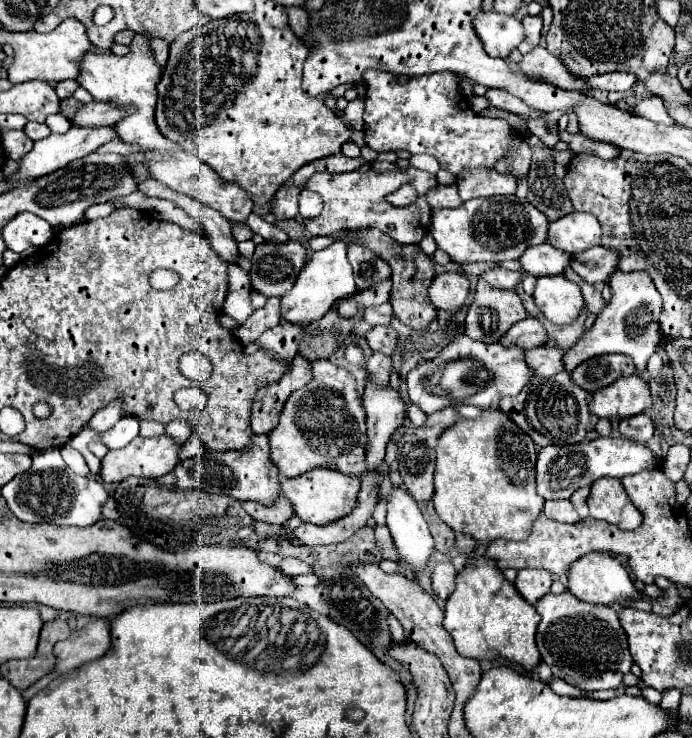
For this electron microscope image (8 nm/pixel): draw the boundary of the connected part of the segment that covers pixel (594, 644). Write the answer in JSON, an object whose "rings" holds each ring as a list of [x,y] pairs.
{"rings":[[[570,592],[546,594],[534,608],[542,616],[536,632],[536,646],[554,676],[586,692],[618,688],[622,684],[622,676],[630,672],[634,660],[616,610],[582,602]]]}

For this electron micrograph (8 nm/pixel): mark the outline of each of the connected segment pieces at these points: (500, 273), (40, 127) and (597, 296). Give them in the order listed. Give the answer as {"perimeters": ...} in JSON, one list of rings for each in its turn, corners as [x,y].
{"perimeters":[[[[496,264],[494,268],[484,270],[484,272],[478,276],[478,280],[484,280],[484,282],[492,284],[494,288],[510,288],[510,290],[514,290],[516,284],[518,284],[522,278],[524,278],[522,272],[510,272],[510,270],[506,270],[506,268],[502,268],[500,264]]],[[[28,122],[26,124],[26,136],[36,142],[36,140],[50,136],[50,128],[46,124],[40,124],[40,122]]],[[[582,280],[582,284],[578,284],[578,286],[582,288],[582,296],[584,296],[584,312],[586,312],[588,316],[598,316],[598,314],[602,312],[602,308],[606,306],[602,294],[600,294],[594,286],[588,286],[584,280]]]]}

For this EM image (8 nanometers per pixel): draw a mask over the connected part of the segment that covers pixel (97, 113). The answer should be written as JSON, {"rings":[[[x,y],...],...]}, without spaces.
{"rings":[[[88,102],[82,104],[74,118],[70,120],[72,126],[78,128],[102,128],[102,126],[114,126],[126,112],[122,108],[116,108],[112,104],[100,104],[100,102]]]}

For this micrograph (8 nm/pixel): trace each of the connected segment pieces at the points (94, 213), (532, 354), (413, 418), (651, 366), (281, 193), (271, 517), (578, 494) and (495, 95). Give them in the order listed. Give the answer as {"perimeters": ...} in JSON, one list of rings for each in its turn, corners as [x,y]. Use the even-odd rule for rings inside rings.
{"perimeters":[[[[109,202],[103,204],[95,204],[85,211],[85,219],[95,220],[97,218],[106,217],[116,209],[117,208],[114,208],[114,206],[112,206],[112,204],[110,204]]],[[[540,346],[540,348],[526,350],[526,362],[528,362],[528,366],[534,368],[536,376],[540,376],[540,378],[556,376],[558,372],[562,372],[564,370],[562,358],[564,358],[564,350],[560,350],[560,348]]],[[[408,404],[408,408],[406,408],[406,416],[408,416],[408,420],[414,424],[414,426],[420,426],[420,424],[424,424],[424,420],[426,420],[426,414],[420,410],[420,408],[416,408],[416,404]]],[[[657,353],[652,354],[647,364],[650,380],[654,380],[654,382],[662,382],[662,378],[664,378],[664,374],[662,374],[662,366],[664,366],[664,360],[662,360]]],[[[292,182],[284,184],[278,192],[276,192],[276,204],[274,204],[274,216],[278,219],[291,219],[298,214],[298,196],[300,196],[300,188],[294,186]]],[[[276,498],[274,504],[264,506],[264,504],[252,504],[252,502],[244,502],[242,508],[254,518],[254,520],[262,520],[268,524],[278,524],[284,526],[290,518],[292,518],[292,506],[288,504],[286,498]]],[[[584,486],[584,488],[578,488],[578,490],[570,496],[570,502],[572,502],[574,508],[578,510],[580,518],[588,518],[588,506],[586,506],[588,494],[590,494],[590,486]]],[[[488,88],[484,96],[496,108],[502,108],[502,110],[508,110],[508,112],[514,112],[520,116],[540,116],[538,110],[526,106],[522,100],[518,100],[516,96],[508,94],[508,92],[500,92],[500,88]]]]}

